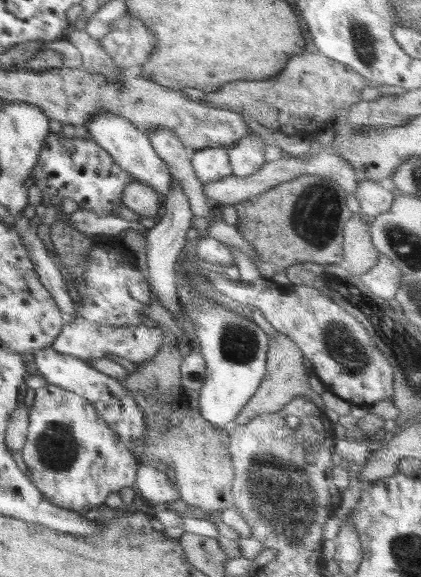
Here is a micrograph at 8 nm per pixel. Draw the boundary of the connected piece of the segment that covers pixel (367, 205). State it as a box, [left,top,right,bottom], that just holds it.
[354,176,394,219]

